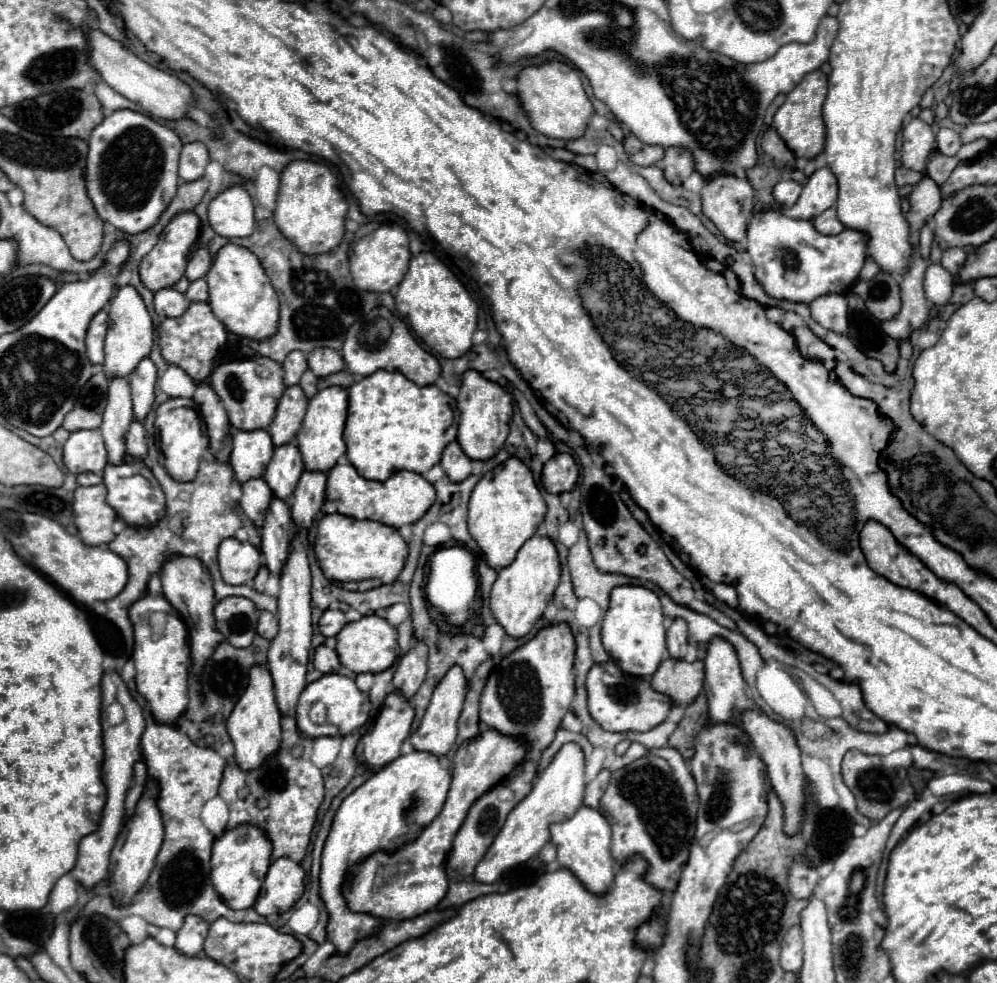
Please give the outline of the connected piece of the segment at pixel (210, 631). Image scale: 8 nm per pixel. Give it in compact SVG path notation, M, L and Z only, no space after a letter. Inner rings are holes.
M174 556L170 558L160 572L160 580L162 580L162 592L164 598L180 612L180 616L184 618L186 626L188 626L188 634L190 634L190 648L192 648L192 672L200 678L202 668L206 664L206 660L212 656L212 652L216 650L216 646L222 642L222 634L216 630L214 624L214 590L212 590L212 580L208 576L208 572L204 570L202 562L196 558L184 558L184 556Z

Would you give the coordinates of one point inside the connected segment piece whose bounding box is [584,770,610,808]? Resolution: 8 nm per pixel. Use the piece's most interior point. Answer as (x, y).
(594, 790)

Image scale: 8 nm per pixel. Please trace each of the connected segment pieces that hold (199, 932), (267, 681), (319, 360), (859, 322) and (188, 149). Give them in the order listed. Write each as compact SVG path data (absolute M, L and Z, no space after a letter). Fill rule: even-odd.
M186 916L184 926L180 928L180 940L176 940L174 948L186 956L198 956L206 940L208 926L210 924L204 922L200 916Z
M254 666L250 670L250 684L246 686L246 692L240 696L240 700L236 702L230 718L228 718L228 732L230 738L234 742L234 760L238 764L238 768L242 770L256 770L264 764L266 758L270 758L272 754L276 754L280 750L280 720L282 714L278 712L276 706L276 698L274 698L274 684L272 684L272 676L268 672L268 668L264 666Z
M316 348L314 352L310 352L308 354L308 366L318 378L340 372L346 368L340 352L332 350L332 348Z
M852 304L854 306L850 310L850 340L866 356L880 360L886 372L894 372L900 358L898 342L882 332L882 324L874 320L874 316L870 316L870 312L862 304Z
M198 142L186 144L182 148L182 154L180 154L178 174L184 182L194 182L194 180L204 176L204 168L206 168L208 162L210 162L210 158L208 158L204 144L198 144Z

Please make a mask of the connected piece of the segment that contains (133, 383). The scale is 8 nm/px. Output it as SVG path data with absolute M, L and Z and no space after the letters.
M144 358L136 370L128 376L128 384L132 388L132 404L134 404L134 418L144 422L146 414L154 404L154 384L156 384L156 366L150 358Z

